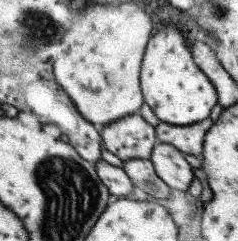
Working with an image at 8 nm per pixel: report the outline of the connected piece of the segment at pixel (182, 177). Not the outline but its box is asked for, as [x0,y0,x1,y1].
[150,142,193,191]

